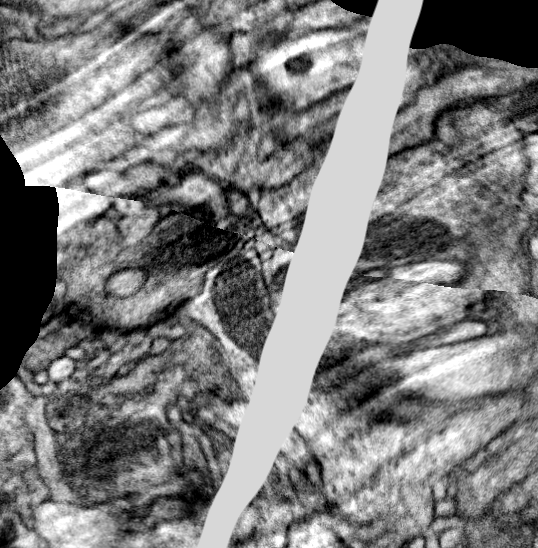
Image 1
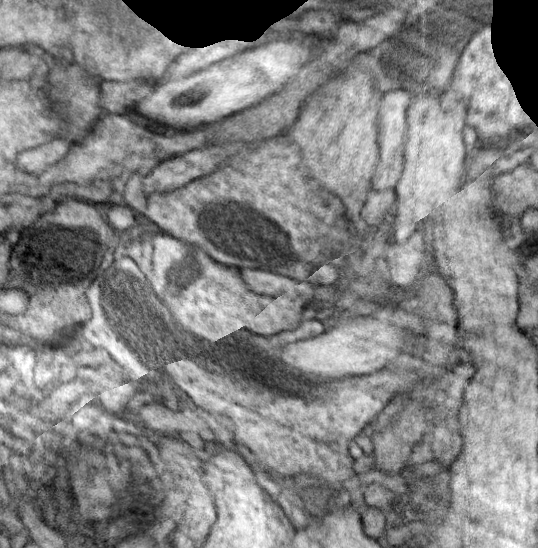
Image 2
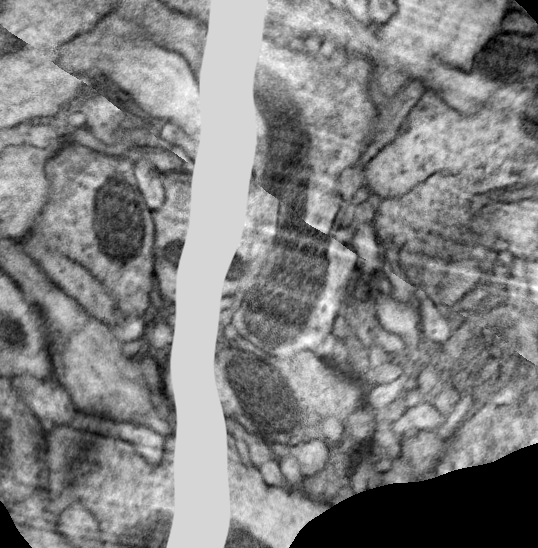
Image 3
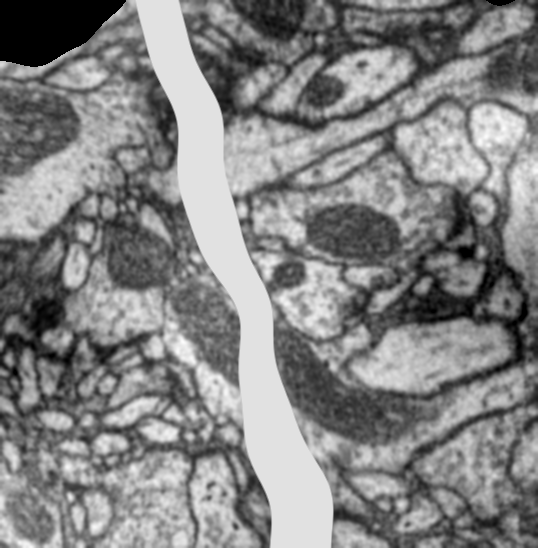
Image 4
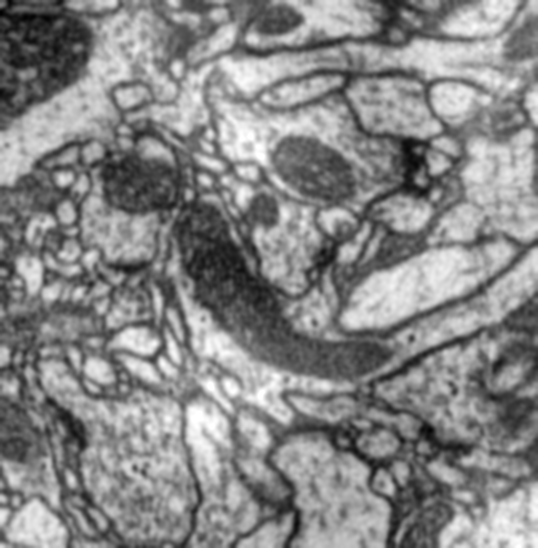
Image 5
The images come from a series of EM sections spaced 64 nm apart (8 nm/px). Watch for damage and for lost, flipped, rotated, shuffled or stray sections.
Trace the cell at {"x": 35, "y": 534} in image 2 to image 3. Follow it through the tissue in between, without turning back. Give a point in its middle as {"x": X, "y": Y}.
{"x": 518, "y": 287}

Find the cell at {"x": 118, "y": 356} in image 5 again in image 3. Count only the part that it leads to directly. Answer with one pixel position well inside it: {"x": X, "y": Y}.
{"x": 365, "y": 245}

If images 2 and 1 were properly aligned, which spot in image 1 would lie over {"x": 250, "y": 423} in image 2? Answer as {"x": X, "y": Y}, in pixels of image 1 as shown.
{"x": 340, "y": 457}

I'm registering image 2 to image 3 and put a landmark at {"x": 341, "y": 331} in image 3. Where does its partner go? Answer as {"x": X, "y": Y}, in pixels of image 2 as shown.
{"x": 98, "y": 354}

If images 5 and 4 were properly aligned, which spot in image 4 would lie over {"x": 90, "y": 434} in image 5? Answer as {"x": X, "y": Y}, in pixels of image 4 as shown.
{"x": 101, "y": 505}

